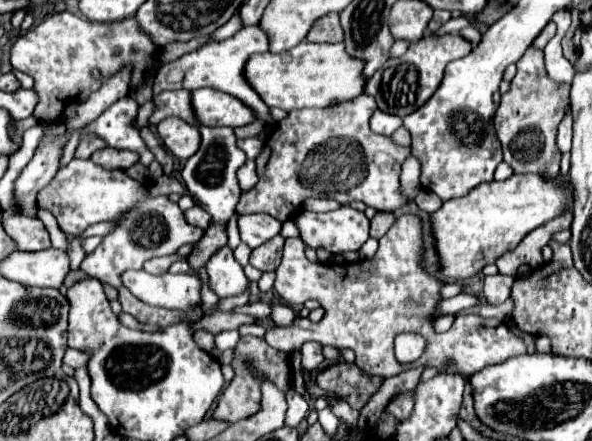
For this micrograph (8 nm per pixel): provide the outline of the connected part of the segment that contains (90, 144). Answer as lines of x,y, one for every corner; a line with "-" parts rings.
96,133
80,135
80,143
78,143
78,147
76,147
74,159
90,159
90,155
92,155
94,151
100,151
100,149
104,149
104,147
108,147
108,143
106,143
102,137
98,137

